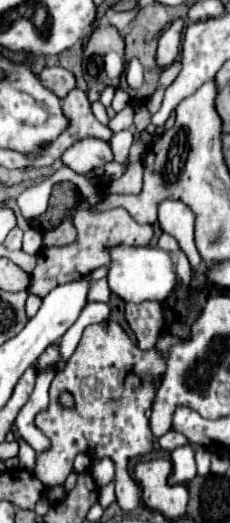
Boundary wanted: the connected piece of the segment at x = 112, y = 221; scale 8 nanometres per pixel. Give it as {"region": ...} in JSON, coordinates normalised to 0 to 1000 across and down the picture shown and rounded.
{"region":[[[535,396],[474,400],[474,403],[422,403],[422,400],[335,400],[317,407],[317,430],[335,438],[326,465],[300,465],[291,472],[196,472],[170,480],[161,511],[135,522],[135,545],[126,556],[196,568],[222,553],[248,545],[352,533],[361,526],[387,526],[404,514],[448,511],[474,503],[465,476],[491,468],[639,468],[665,453],[657,430],[596,426]]]}

